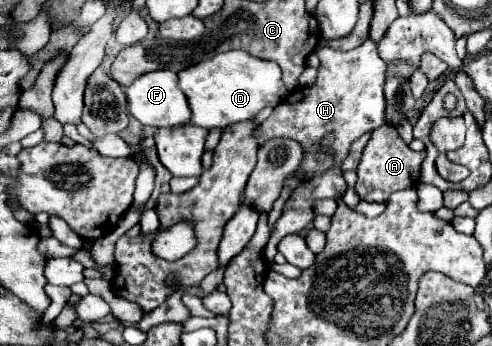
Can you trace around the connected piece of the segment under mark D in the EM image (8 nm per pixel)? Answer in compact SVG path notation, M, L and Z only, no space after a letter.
M245 51L219 53L207 61L201 61L179 73L179 87L185 93L193 117L189 125L213 129L227 127L253 119L261 109L275 107L287 97L287 89L281 81L281 71L277 63L263 61L247 55Z

